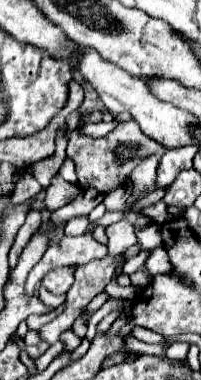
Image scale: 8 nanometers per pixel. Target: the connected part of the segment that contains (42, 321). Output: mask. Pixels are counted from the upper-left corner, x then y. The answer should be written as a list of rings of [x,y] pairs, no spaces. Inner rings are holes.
[[[64,303],[51,313],[43,315],[36,315],[36,314],[30,315],[26,319],[28,329],[30,331],[38,331],[42,326],[55,319],[60,313],[63,312],[63,310],[64,310]]]

